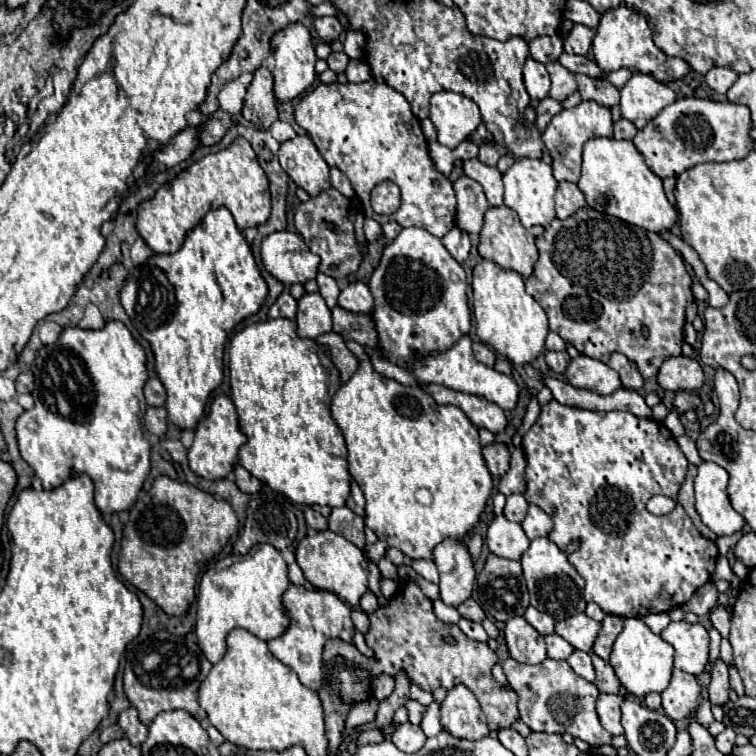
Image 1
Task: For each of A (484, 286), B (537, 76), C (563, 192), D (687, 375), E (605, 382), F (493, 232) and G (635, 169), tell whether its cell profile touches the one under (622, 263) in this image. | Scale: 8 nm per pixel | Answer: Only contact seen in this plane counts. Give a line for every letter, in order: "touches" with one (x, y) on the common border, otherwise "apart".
A: touches (538, 304)
B: apart
C: touches (571, 214)
D: touches (665, 360)
E: touches (594, 358)
F: touches (537, 258)
G: touches (622, 220)

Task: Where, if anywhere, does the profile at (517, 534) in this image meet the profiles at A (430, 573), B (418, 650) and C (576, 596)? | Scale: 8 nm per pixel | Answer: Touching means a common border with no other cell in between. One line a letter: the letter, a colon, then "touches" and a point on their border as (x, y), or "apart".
A: apart
B: apart
C: touches (525, 550)

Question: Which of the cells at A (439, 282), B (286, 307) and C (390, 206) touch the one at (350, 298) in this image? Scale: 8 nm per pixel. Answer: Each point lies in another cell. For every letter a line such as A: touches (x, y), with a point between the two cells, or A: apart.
A: touches (372, 297)
B: apart
C: apart

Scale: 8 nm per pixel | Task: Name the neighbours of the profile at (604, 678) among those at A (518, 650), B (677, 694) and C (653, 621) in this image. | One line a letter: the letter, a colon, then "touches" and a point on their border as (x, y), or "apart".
A: apart
B: apart
C: apart

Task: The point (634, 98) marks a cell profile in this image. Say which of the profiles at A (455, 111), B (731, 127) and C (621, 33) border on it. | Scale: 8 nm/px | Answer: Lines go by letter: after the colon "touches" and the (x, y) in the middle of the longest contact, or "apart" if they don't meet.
A: apart
B: touches (657, 114)
C: touches (651, 76)

